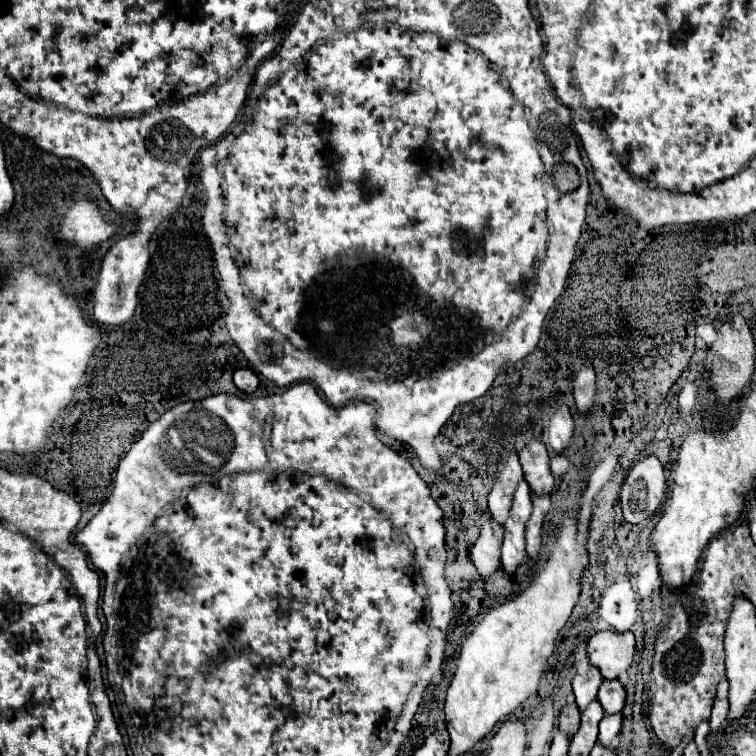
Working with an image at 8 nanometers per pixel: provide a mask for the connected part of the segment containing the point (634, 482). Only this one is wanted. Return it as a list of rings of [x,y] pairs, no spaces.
[[[656,456],[640,460],[630,468],[620,490],[624,518],[630,524],[646,522],[664,504],[666,492],[668,484],[660,460]]]

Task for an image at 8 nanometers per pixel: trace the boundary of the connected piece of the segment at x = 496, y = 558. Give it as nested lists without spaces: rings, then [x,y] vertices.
[[[492,520],[482,522],[482,532],[470,550],[470,558],[484,580],[490,580],[490,576],[500,568],[502,536],[504,536],[504,530],[500,524]]]

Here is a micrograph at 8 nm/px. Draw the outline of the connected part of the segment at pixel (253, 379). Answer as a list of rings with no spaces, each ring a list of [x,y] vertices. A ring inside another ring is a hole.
[[[238,368],[234,372],[234,384],[238,386],[238,390],[252,394],[258,388],[258,376],[250,368]]]

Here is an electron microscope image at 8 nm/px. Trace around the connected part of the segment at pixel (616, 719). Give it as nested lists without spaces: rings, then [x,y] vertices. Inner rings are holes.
[[[604,716],[600,722],[600,734],[598,734],[598,744],[602,746],[610,746],[614,742],[614,738],[620,732],[620,724],[622,724],[622,716]]]

